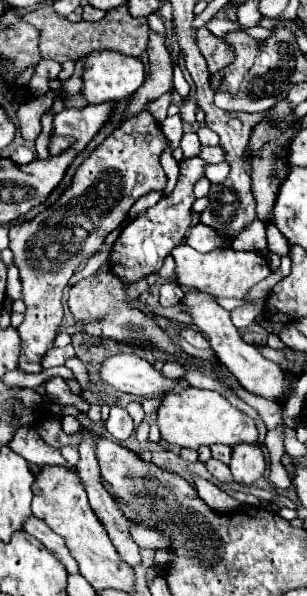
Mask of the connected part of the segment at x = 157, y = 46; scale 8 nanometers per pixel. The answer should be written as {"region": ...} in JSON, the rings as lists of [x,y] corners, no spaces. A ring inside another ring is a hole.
{"region":[[[153,31],[149,35],[147,57],[149,57],[149,75],[145,77],[143,85],[137,89],[137,93],[133,93],[131,101],[127,103],[127,111],[125,111],[123,119],[129,119],[129,117],[145,111],[151,101],[155,101],[163,93],[171,91],[171,87],[173,87],[171,55],[165,47],[165,39]]]}

